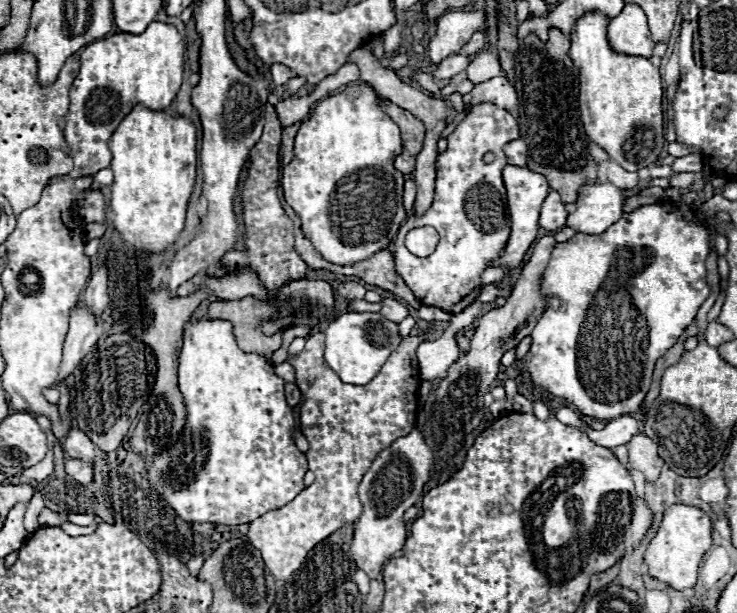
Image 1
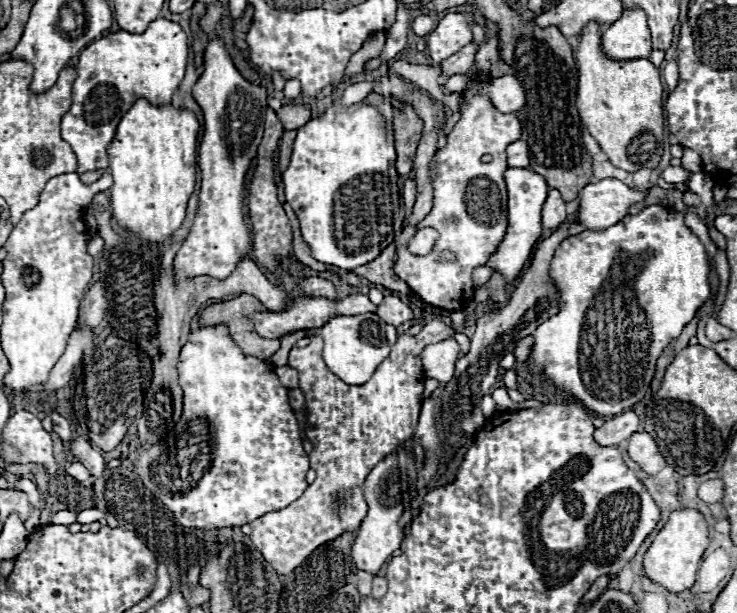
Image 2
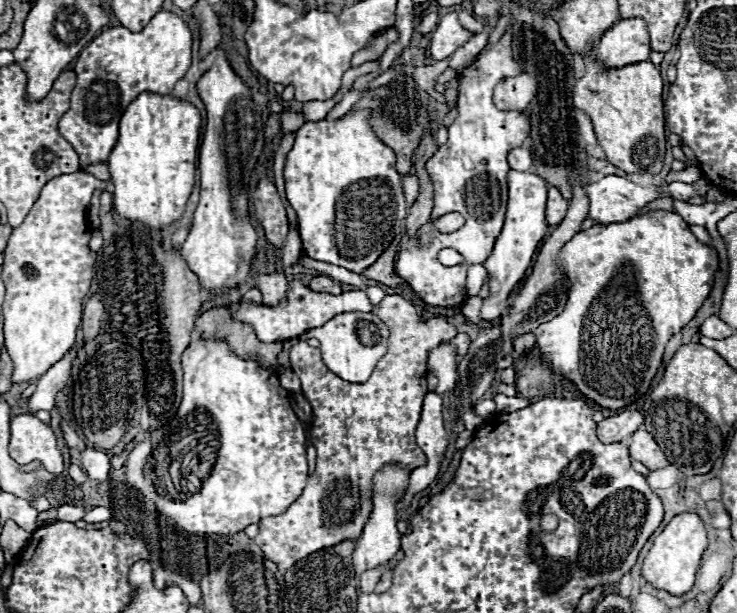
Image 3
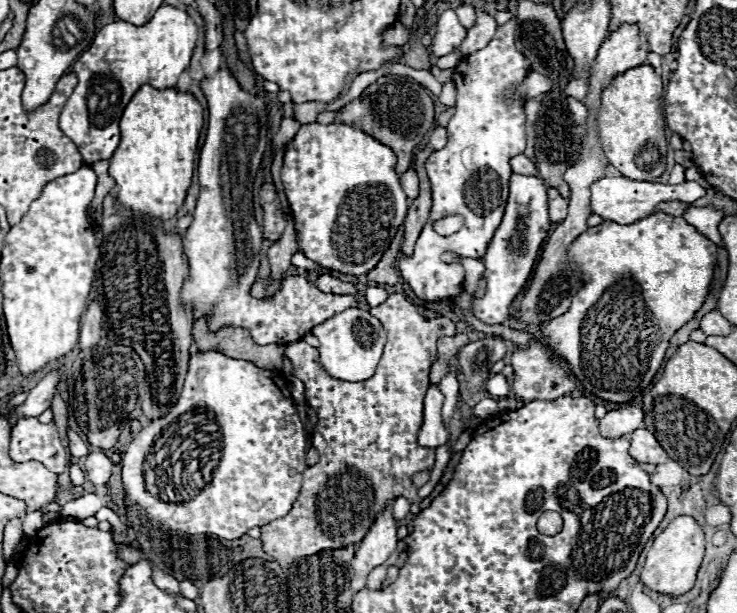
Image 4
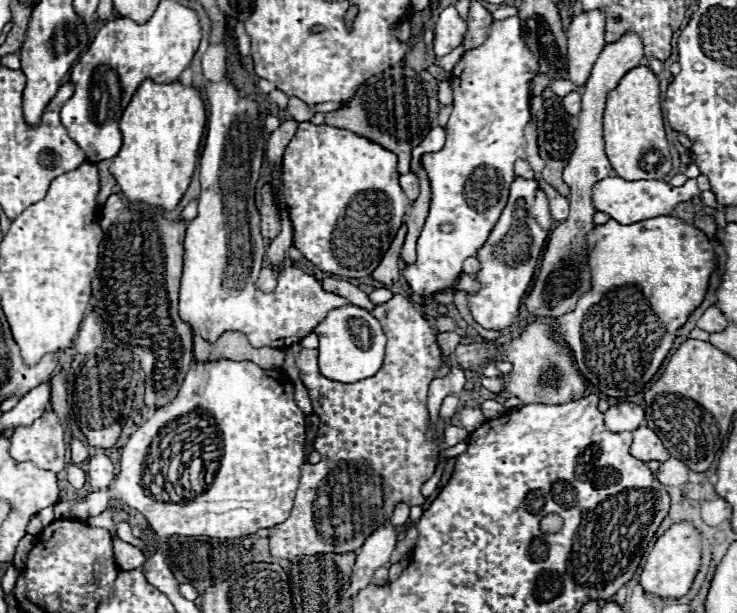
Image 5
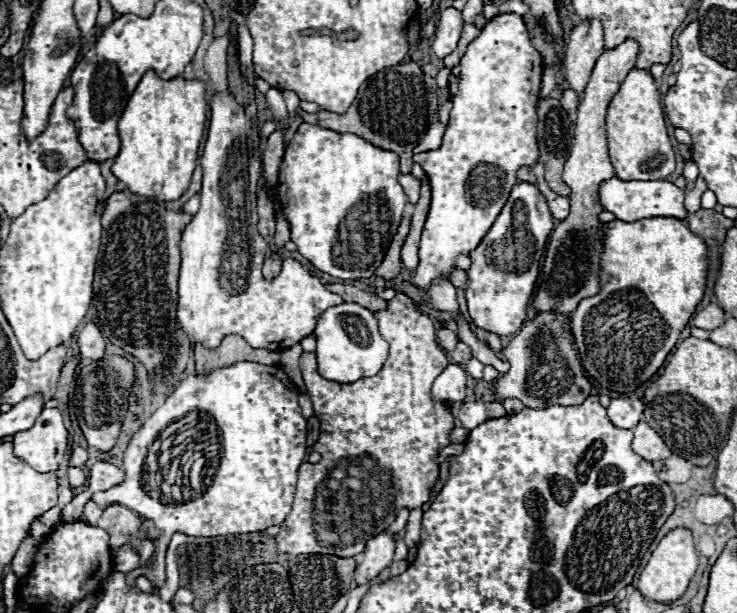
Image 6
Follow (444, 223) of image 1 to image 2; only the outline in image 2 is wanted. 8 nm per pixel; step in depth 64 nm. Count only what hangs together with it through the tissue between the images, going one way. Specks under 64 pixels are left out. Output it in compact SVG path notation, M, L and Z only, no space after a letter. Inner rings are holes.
M496 56L494 70L480 80L480 74L468 74L468 84L460 100L460 120L448 134L448 144L436 152L432 158L432 184L434 184L434 208L432 212L416 226L406 226L396 242L396 264L394 272L418 294L426 304L446 308L446 310L464 310L474 298L472 290L472 268L484 266L488 258L496 252L500 240L506 234L508 214L506 214L506 184L504 172L506 164L506 146L522 138L522 124L516 114L498 112L488 94L486 84L494 78L512 74L512 66ZM482 156L492 156L492 162L480 162ZM454 216L458 222L448 222ZM420 228L436 228L440 238L436 246L426 256L416 256L408 250L408 240ZM450 250L456 254L454 262L442 262L440 254Z

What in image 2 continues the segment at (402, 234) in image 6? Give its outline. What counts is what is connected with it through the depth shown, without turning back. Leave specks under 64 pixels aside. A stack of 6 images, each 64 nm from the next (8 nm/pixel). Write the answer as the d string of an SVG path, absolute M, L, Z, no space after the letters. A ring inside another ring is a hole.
M390 244L376 260L372 260L370 264L364 264L364 266L352 270L352 272L366 278L366 280L370 280L370 282L374 282L374 284L382 284L382 286L386 286L390 290L396 290L396 292L406 296L406 294L411 293L411 289L408 288L406 282L402 282L394 274L394 270L392 270L394 256L396 256L396 244Z

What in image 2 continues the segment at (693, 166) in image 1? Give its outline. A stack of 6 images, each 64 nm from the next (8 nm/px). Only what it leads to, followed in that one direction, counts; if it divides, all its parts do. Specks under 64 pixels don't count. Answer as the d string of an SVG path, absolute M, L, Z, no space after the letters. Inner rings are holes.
M684 148L682 168L690 170L690 172L702 172L702 162L700 162L700 156L698 156L696 152L692 152L690 148Z

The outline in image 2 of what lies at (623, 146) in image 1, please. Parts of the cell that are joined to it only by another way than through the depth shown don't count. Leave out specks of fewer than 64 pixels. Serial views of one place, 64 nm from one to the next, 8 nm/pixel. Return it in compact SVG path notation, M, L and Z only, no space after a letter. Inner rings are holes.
M588 24L578 48L574 50L578 64L578 114L616 168L628 172L636 172L640 168L656 170L662 158L664 134L664 90L660 72L650 60L614 62L602 54L600 42L602 28L598 24Z

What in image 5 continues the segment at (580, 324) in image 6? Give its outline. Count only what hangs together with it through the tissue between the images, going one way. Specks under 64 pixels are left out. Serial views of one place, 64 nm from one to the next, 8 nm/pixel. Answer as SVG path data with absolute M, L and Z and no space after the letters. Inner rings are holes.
M656 216L636 224L620 224L608 220L588 234L588 264L592 270L592 290L586 292L574 312L556 320L558 338L564 340L586 382L614 398L634 396L644 390L648 380L662 366L674 344L676 332L686 324L688 316L702 304L708 278L714 268L714 252L706 234L674 216Z

